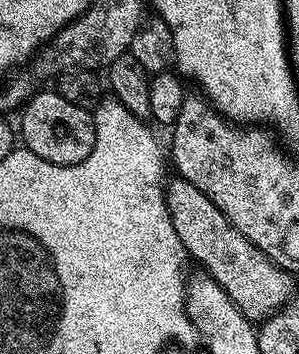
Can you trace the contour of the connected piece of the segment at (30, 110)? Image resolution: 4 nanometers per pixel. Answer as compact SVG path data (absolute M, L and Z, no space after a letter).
M38 90L25 101L20 109L21 128L19 124L19 136L23 139L24 147L29 151L39 154L47 162L55 162L63 166L71 166L83 162L87 154L95 146L95 126L93 125L93 113L88 108L75 106L75 102L67 102L55 90Z

